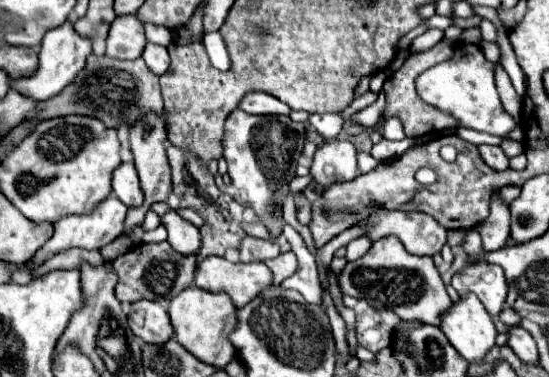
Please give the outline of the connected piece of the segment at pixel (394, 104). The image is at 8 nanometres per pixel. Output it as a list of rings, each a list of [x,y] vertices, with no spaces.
[[[443,40],[443,42],[439,42],[439,46],[433,46],[431,50],[411,54],[411,56],[403,62],[401,70],[397,70],[389,80],[385,80],[385,110],[383,110],[383,120],[381,120],[381,124],[377,126],[377,130],[379,130],[381,134],[383,134],[383,128],[381,128],[381,126],[383,126],[385,118],[391,118],[391,116],[395,116],[395,118],[401,120],[405,134],[411,136],[411,138],[425,136],[425,134],[431,134],[431,132],[449,130],[449,128],[459,128],[459,122],[457,122],[453,116],[443,114],[443,112],[437,110],[435,106],[423,102],[423,100],[419,98],[417,90],[415,90],[415,78],[417,78],[421,72],[425,72],[427,68],[431,68],[431,66],[435,66],[435,64],[439,64],[439,62],[449,60],[451,56],[453,56],[453,42]]]

